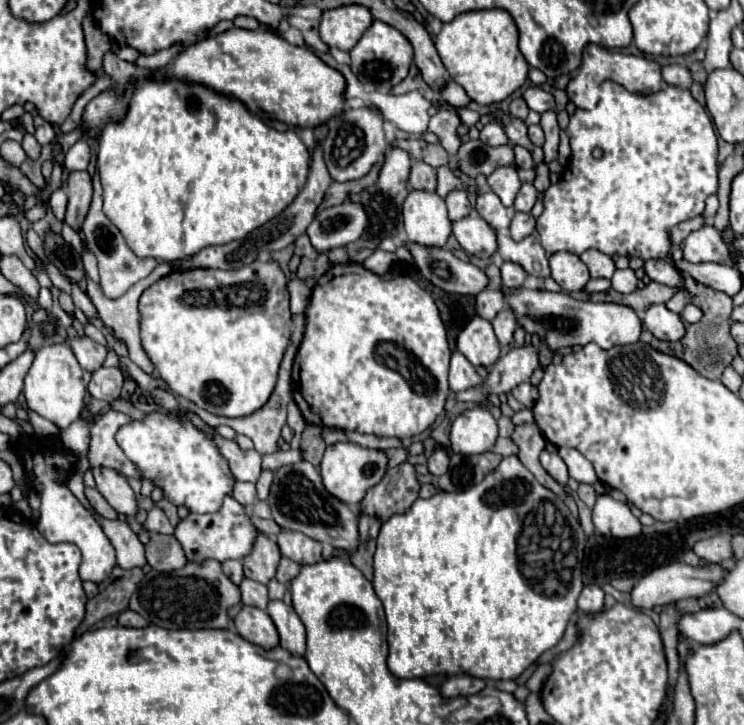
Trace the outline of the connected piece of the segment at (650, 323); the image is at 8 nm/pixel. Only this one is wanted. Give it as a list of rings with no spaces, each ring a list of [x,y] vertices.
[[[653,305],[645,311],[643,317],[645,327],[659,339],[659,341],[679,341],[685,335],[685,325],[681,317],[669,311],[665,305]]]

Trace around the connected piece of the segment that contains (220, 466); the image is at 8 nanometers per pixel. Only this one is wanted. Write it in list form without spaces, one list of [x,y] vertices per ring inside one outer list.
[[[149,413],[145,419],[131,421],[129,425],[121,427],[117,431],[117,443],[125,455],[141,469],[145,479],[153,479],[163,487],[167,499],[171,499],[175,505],[185,505],[193,513],[215,513],[221,507],[221,497],[231,493],[233,475],[229,473],[227,461],[219,455],[219,449],[213,445],[213,441],[205,433],[197,431],[187,419],[179,423],[169,415]]]

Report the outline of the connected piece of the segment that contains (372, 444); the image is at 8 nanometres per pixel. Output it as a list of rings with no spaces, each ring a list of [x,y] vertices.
[[[347,433],[347,437],[351,441],[355,441],[361,447],[369,447],[369,449],[391,449],[391,447],[403,447],[399,439],[379,439],[373,435],[359,435],[359,433]]]

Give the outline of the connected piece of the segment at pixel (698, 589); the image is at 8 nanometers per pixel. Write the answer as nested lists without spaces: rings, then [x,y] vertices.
[[[669,563],[645,575],[631,591],[631,605],[637,609],[653,609],[655,605],[667,605],[685,597],[703,597],[713,591],[713,587],[723,579],[725,569],[719,565],[709,567],[691,567],[685,563]]]

